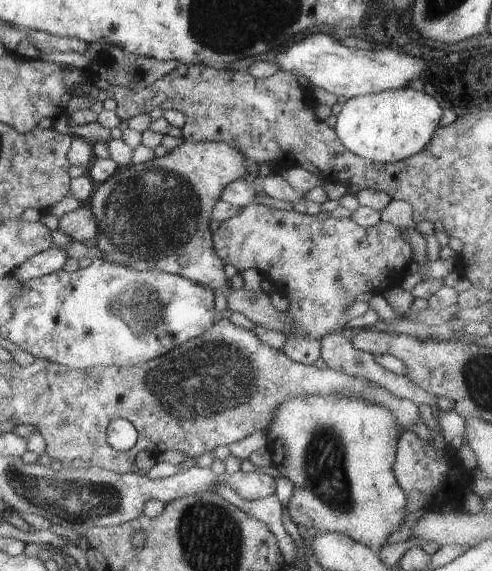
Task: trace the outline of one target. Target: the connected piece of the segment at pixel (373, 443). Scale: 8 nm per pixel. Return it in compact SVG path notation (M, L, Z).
M308 395L308 397L292 397L286 399L284 403L280 403L268 423L268 427L264 427L262 433L264 433L265 446L269 450L271 457L271 467L278 469L279 473L288 479L293 485L292 495L287 503L288 513L291 520L296 525L303 525L305 527L311 527L318 530L333 531L344 534L354 541L360 542L366 547L380 548L383 544L390 543L386 540L394 531L396 531L399 525L403 522L403 519L407 515L404 511L406 507L406 495L402 488L396 483L393 474L393 463L395 460L396 443L401 434L400 427L396 425L396 419L394 415L376 403L366 403L364 399L356 397L336 397L336 395Z

